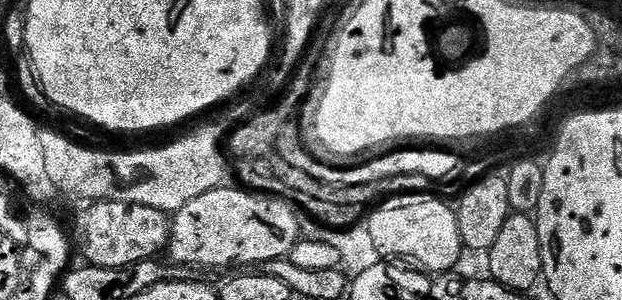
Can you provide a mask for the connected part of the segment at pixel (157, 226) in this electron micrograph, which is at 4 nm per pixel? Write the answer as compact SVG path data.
M92 201L76 215L70 227L70 239L84 254L83 262L93 267L122 269L138 261L155 259L168 246L172 232L169 216L147 205L134 205L122 201Z

